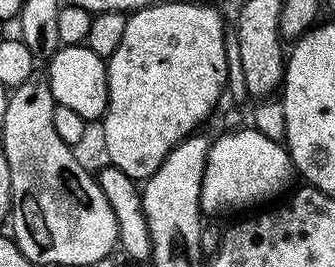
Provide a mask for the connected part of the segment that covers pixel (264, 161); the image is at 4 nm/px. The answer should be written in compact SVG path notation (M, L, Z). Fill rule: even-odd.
M256 129L231 131L210 144L200 187L200 209L204 216L219 215L222 211L239 211L254 203L263 203L279 195L291 183L293 164L291 152L282 142L270 140Z

